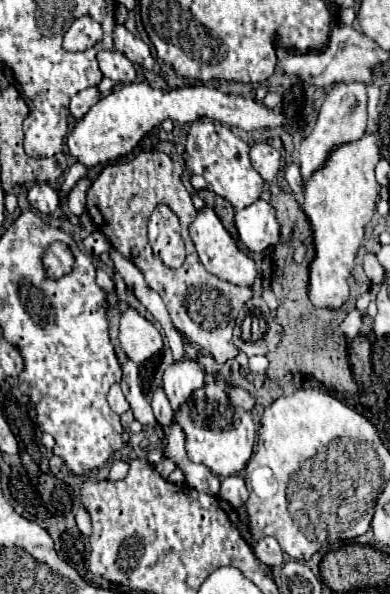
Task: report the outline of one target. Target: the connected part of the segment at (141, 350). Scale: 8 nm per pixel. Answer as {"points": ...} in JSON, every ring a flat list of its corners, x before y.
{"points":[[133,308,121,314,119,340,125,354,137,364,143,364,163,348,163,338,159,330]]}

